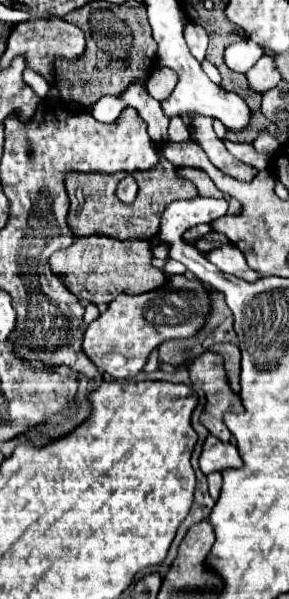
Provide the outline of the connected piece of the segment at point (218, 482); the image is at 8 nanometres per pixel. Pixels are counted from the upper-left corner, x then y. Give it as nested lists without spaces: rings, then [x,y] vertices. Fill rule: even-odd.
[[[212,473],[212,475],[208,475],[208,489],[210,489],[212,499],[218,499],[218,497],[220,497],[220,489],[222,489],[222,473]]]

